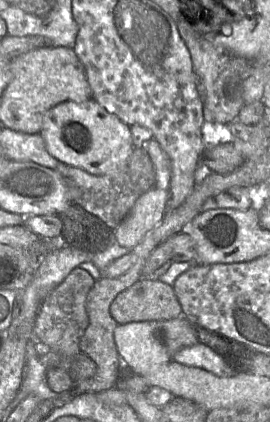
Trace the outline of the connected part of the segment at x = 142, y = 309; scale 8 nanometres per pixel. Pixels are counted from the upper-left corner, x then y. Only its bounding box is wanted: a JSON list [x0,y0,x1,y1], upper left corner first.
[109,278,182,325]

